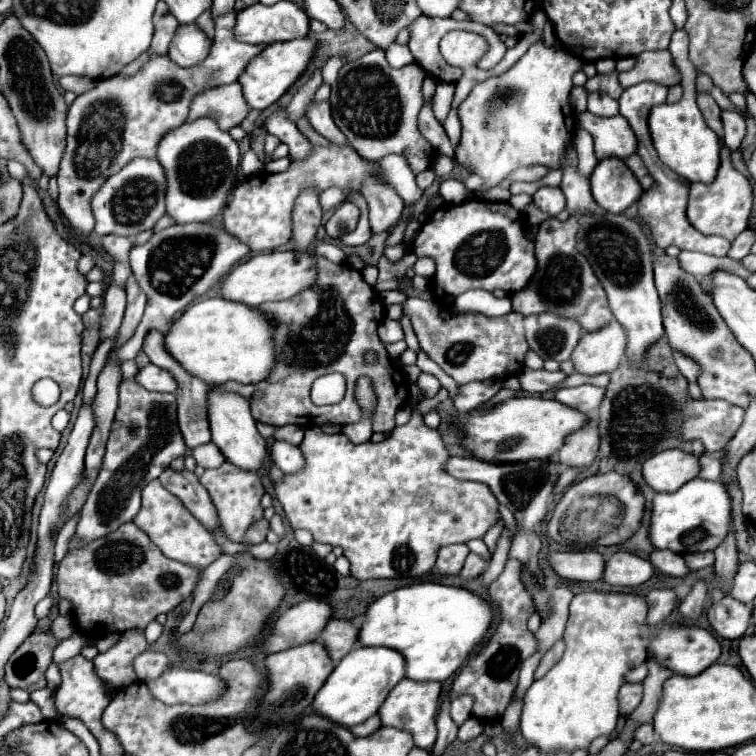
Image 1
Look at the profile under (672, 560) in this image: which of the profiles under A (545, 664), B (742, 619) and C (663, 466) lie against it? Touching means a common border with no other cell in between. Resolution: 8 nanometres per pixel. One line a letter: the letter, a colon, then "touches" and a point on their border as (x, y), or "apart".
A: apart
B: apart
C: apart

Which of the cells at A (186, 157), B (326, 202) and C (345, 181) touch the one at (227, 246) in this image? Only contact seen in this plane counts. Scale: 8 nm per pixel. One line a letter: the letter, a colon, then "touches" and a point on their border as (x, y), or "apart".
A: touches (194, 221)
B: apart
C: touches (239, 239)

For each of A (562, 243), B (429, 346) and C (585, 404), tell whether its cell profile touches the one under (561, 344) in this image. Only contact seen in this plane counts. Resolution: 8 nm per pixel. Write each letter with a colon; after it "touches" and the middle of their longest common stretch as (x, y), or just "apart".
A: touches (560, 314)
B: touches (524, 333)
C: apart

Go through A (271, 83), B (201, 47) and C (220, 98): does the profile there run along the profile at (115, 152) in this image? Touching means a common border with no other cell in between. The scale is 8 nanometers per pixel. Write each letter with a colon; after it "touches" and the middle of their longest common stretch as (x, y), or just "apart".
A: touches (249, 61)
B: touches (191, 66)
C: touches (203, 91)

